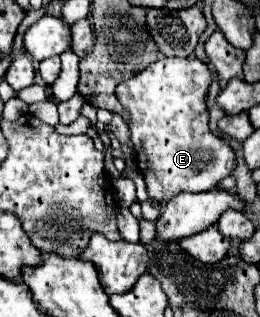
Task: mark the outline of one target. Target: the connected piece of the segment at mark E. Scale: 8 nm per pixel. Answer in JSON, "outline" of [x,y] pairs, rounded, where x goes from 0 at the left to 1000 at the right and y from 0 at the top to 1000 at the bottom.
{"outline":[[[619,177],[604,196],[519,233],[504,252],[458,259],[442,297],[465,334],[496,353],[496,416],[519,467],[519,517],[565,574],[565,612],[588,637],[650,637],[696,606],[796,606],[819,599],[842,568],[873,562],[904,530],[904,486],[804,410],[804,353],[788,334],[796,278],[812,233],[796,202],[758,183],[642,183]]]}

